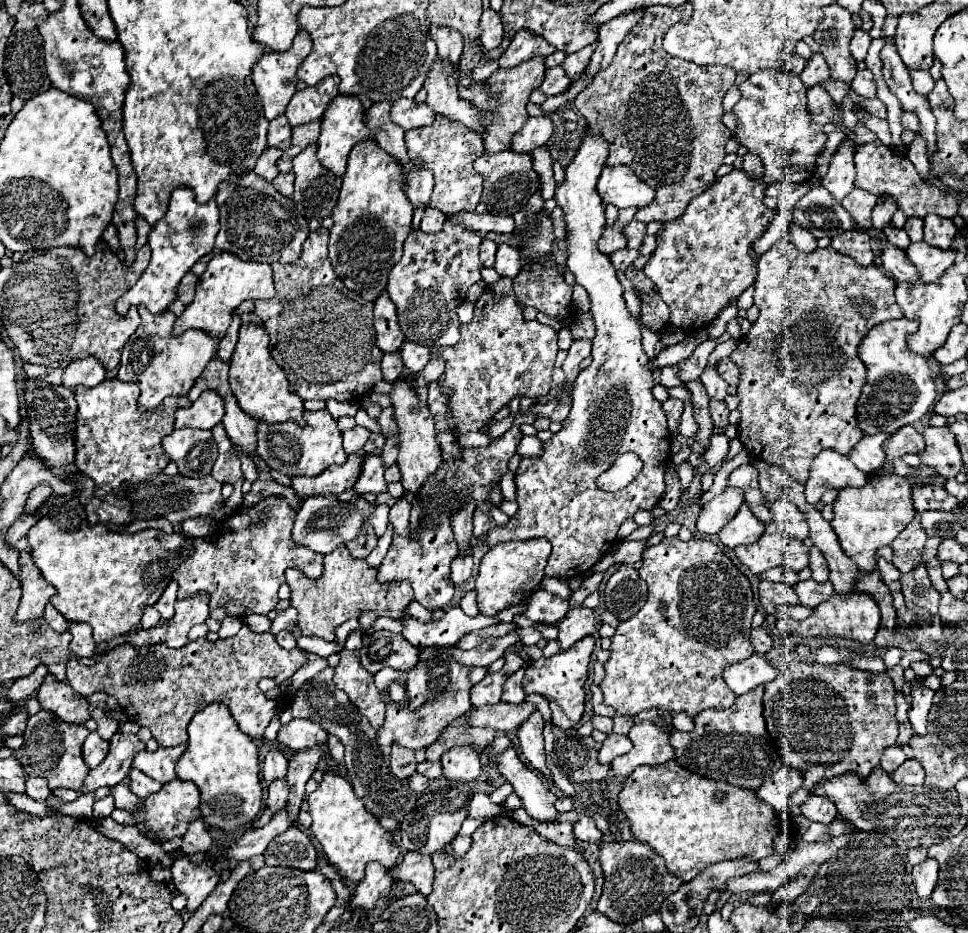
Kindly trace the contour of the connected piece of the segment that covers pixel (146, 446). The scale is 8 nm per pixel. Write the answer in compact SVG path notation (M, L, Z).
M105 379L91 389L75 389L75 399L79 403L75 463L81 473L95 481L97 497L105 497L109 493L125 497L127 483L141 485L159 475L171 461L163 451L161 441L175 429L175 409L189 407L191 401L187 397L175 397L173 403L165 401L157 411L140 413L137 402L139 392L137 383L123 383L119 379Z

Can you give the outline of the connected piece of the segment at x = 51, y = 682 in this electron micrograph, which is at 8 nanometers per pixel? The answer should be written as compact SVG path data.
M53 675L45 677L37 691L37 699L45 711L55 713L67 723L85 723L91 717L87 697L77 695L69 683L57 681Z

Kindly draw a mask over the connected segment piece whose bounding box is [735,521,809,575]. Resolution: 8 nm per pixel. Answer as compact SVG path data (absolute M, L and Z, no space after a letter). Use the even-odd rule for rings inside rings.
M775 521L767 523L759 541L747 547L737 547L735 555L755 575L761 575L777 565L791 571L801 571L809 565L809 547L805 547L803 541L781 535Z

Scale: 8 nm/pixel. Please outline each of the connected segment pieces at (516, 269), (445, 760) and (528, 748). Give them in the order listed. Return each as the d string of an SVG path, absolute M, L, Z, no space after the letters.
M499 245L497 249L497 261L495 261L495 271L501 273L503 277L511 277L515 279L523 269L521 263L521 253L517 251L517 247L511 245Z
M453 747L441 757L443 777L457 783L475 781L483 769L475 747Z
M535 711L535 715L531 715L531 719L527 719L527 723L523 723L523 727L517 729L517 737L521 751L525 759L531 763L531 767L541 771L549 781L553 781L553 775L547 767L545 747L543 747L543 717L539 711Z

